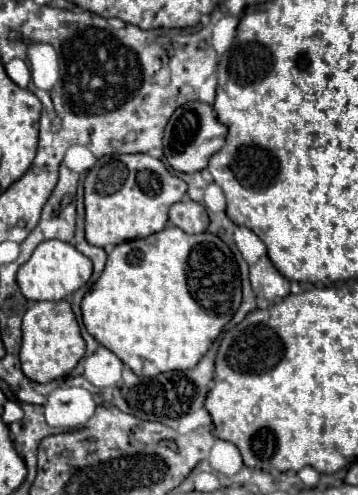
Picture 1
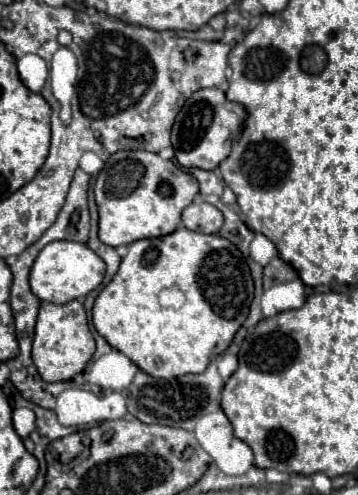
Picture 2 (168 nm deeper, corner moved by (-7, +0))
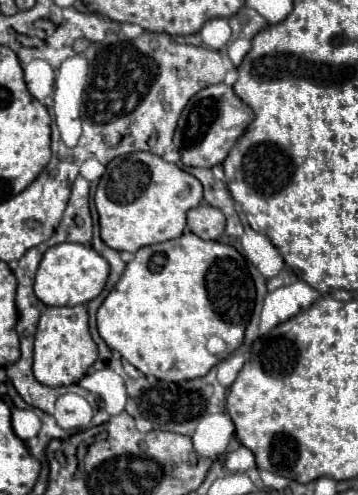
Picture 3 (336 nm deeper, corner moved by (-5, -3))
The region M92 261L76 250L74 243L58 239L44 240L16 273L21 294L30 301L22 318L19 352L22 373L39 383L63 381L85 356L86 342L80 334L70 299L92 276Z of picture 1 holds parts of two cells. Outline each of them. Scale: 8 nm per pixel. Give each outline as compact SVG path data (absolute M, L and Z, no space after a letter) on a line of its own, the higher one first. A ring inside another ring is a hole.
M58 239L44 240L32 251L31 257L16 273L21 294L31 301L70 300L92 276L92 261L76 250L74 243Z
M70 300L31 301L22 318L22 340L19 352L22 373L39 383L63 381L71 375L78 361L85 356L86 342L72 312Z

